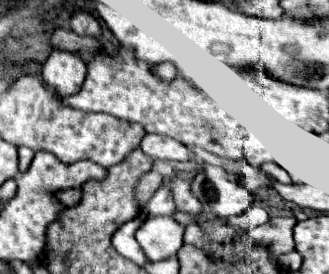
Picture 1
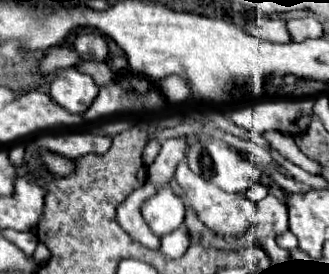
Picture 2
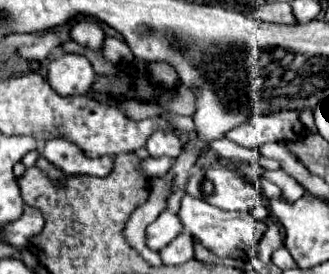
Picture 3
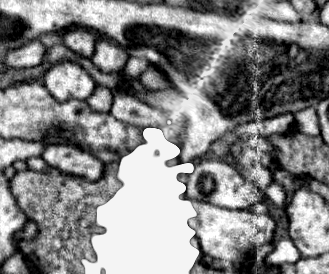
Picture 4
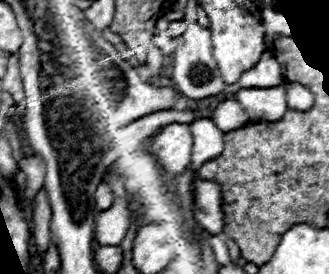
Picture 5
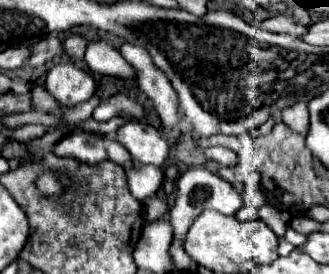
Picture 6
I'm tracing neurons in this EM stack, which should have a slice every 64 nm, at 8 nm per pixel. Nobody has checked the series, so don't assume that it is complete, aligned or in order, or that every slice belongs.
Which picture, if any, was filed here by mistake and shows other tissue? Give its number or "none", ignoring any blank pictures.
none

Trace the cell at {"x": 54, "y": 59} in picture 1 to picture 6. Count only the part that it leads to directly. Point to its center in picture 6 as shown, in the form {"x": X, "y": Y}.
{"x": 70, "y": 85}

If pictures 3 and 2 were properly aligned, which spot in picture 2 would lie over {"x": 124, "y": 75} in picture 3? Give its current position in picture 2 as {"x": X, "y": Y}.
{"x": 126, "y": 93}

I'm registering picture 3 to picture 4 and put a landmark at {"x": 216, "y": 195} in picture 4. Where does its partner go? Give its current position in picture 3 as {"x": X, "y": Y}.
{"x": 213, "y": 199}

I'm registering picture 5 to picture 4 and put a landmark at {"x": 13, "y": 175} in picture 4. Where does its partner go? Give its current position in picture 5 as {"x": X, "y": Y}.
{"x": 250, "y": 257}

